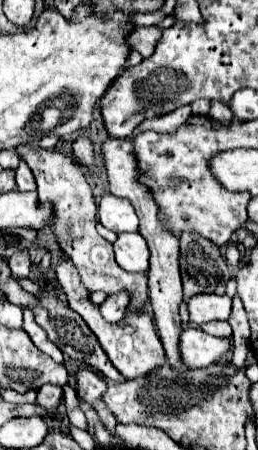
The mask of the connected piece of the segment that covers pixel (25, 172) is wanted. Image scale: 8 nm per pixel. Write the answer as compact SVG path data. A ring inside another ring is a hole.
M21 161L17 167L17 189L19 191L35 189L35 177L33 177L31 169L25 165L25 161Z

